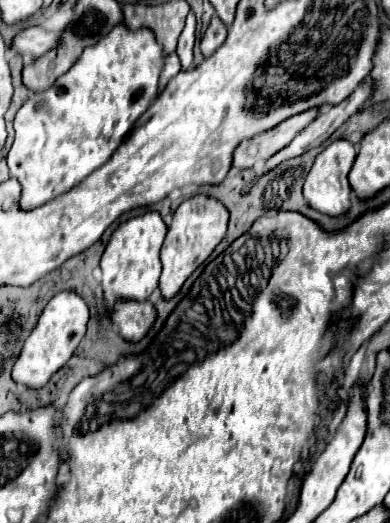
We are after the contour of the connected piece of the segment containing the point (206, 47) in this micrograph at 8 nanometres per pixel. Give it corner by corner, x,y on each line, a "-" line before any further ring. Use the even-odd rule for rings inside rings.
212,17
206,33
204,33
204,39
200,43
200,49
204,53
204,57
212,55
218,47
222,47
222,43
226,41
226,27
220,23
220,19

